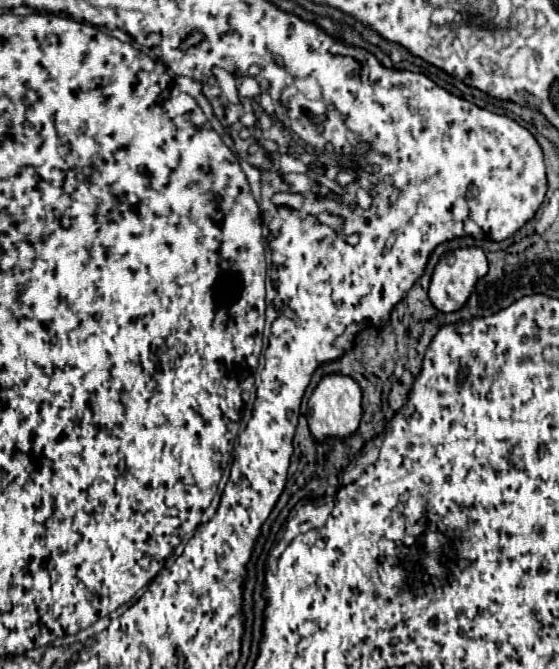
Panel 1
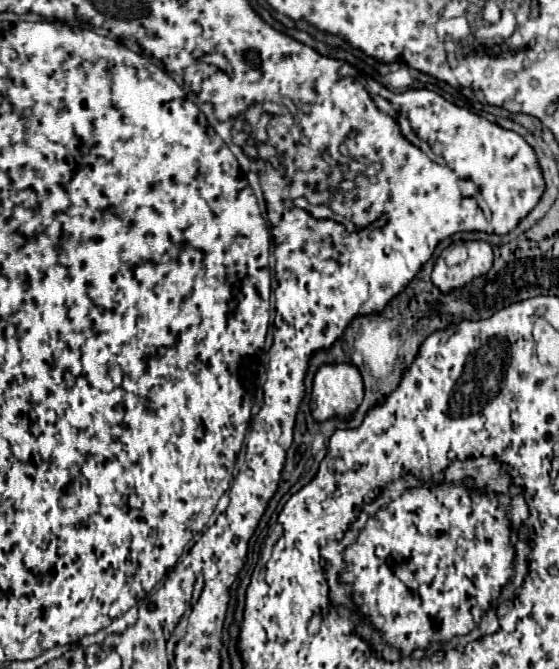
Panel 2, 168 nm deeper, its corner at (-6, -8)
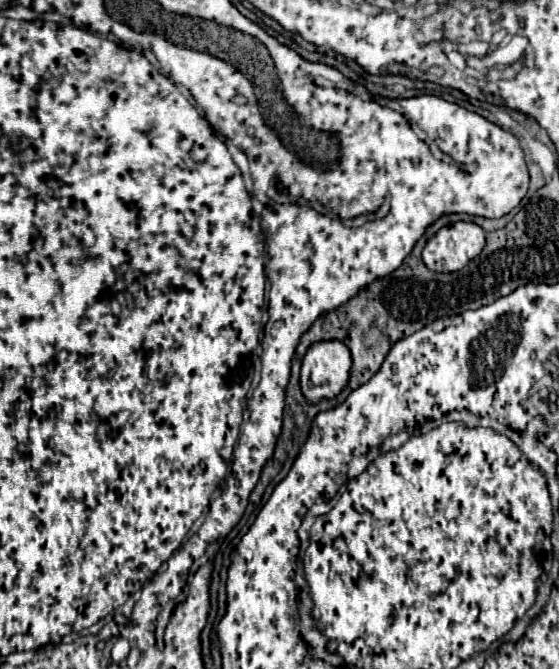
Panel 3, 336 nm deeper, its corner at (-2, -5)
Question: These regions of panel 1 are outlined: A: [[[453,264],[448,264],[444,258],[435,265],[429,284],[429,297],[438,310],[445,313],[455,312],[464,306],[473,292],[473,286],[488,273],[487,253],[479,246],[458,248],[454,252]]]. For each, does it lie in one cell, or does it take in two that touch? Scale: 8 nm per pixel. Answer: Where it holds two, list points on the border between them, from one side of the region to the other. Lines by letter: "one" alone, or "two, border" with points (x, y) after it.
A: one

